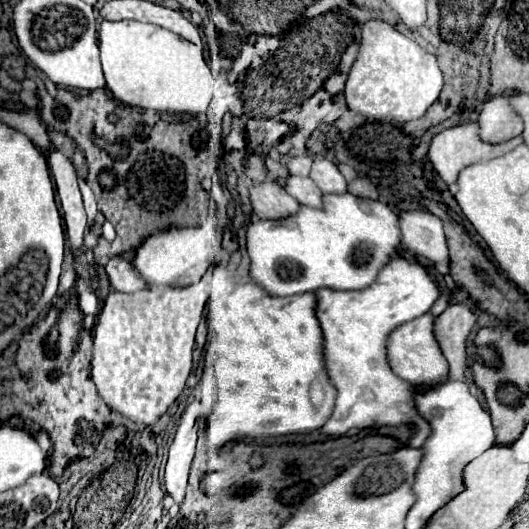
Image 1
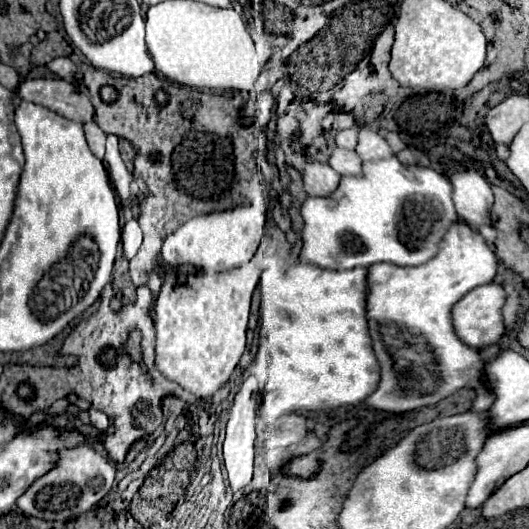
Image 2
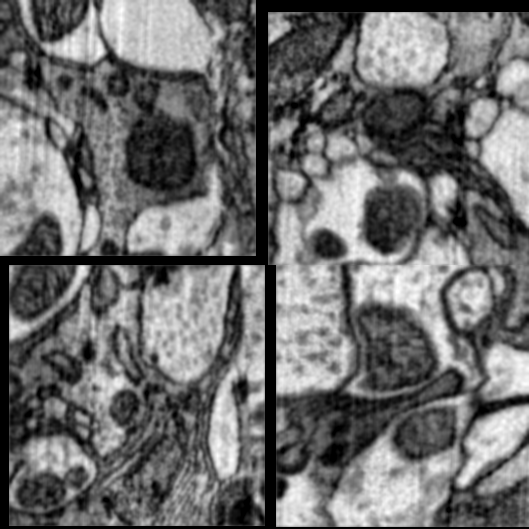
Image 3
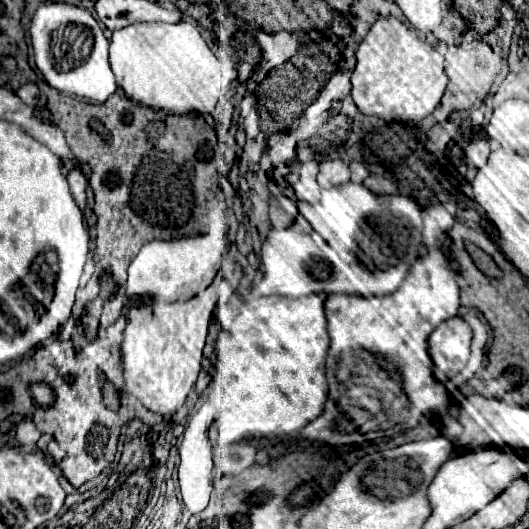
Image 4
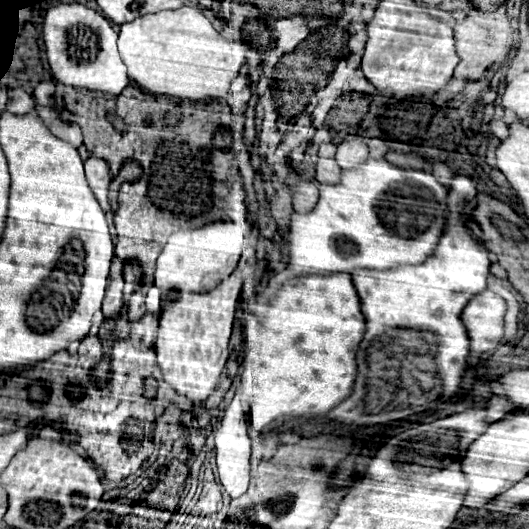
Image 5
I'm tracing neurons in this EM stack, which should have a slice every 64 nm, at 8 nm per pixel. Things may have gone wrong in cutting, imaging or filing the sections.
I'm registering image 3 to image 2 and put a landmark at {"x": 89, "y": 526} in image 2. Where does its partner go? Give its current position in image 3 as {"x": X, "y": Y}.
{"x": 75, "y": 520}

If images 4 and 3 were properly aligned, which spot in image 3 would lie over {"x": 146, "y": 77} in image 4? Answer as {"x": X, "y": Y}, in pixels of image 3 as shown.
{"x": 137, "y": 40}

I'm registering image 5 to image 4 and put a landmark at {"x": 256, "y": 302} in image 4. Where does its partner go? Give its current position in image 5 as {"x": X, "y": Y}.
{"x": 281, "y": 285}

